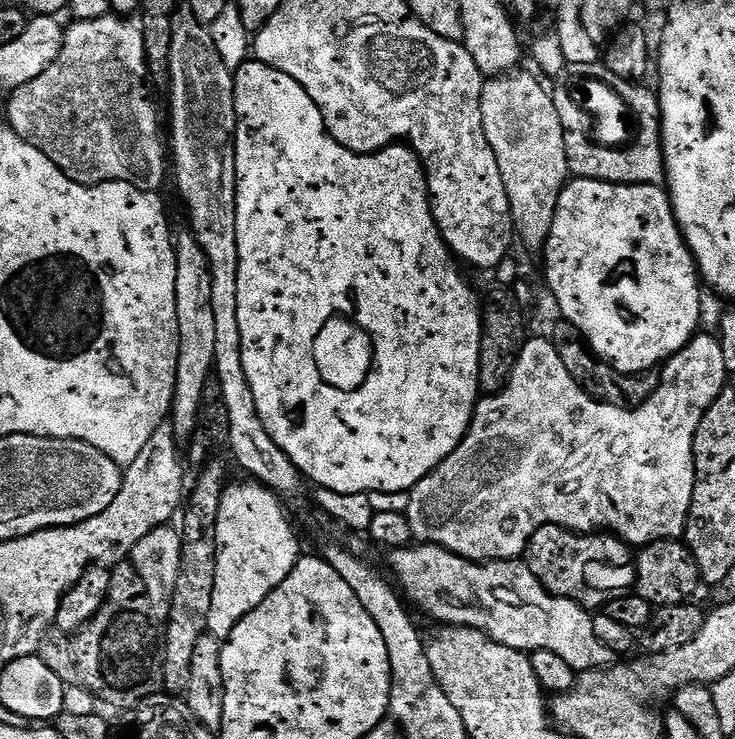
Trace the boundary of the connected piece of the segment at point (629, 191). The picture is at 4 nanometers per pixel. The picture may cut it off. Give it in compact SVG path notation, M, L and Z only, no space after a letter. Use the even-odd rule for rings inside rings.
M579 178L569 179L565 184L562 194L558 200L558 210L554 216L554 226L550 228L550 238L544 243L542 249L542 257L544 256L544 276L548 279L548 288L552 291L552 296L556 299L556 304L560 307L559 315L563 319L569 320L571 324L580 332L583 336L585 344L592 349L593 353L604 363L609 364L611 368L616 369L618 372L645 372L651 368L659 369L661 365L668 361L674 354L678 354L683 350L689 342L692 341L693 336L697 335L698 329L696 328L700 324L700 288L702 289L702 276L696 267L696 257L690 249L688 249L688 241L686 237L680 232L680 225L678 223L677 213L672 210L672 202L669 193L665 191L659 184L611 184L605 180L582 180Z

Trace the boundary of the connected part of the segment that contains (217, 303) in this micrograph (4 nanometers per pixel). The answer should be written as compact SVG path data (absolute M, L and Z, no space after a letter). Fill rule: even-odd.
M187 8L181 9L178 14L178 19L173 23L172 40L171 40L171 66L169 68L170 89L172 88L172 136L170 132L170 160L174 165L174 180L176 176L176 188L180 191L180 196L184 199L184 204L188 207L188 220L190 231L195 236L198 246L202 246L202 250L206 254L206 258L210 262L210 276L214 282L214 295L210 297L210 303L214 305L214 358L216 366L214 369L214 380L218 385L220 396L224 400L226 406L226 414L230 414L230 438L228 439L228 448L232 456L249 472L253 481L259 482L265 488L279 494L281 497L288 496L291 492L296 492L302 485L302 477L300 471L294 466L294 462L290 462L290 458L286 458L286 454L274 442L274 438L270 438L270 434L266 434L266 426L262 426L260 415L258 414L258 406L254 402L254 394L248 385L246 378L246 370L242 366L242 334L238 330L238 226L236 225L236 103L234 102L234 80L235 73L224 64L224 58L218 52L216 44L209 32L209 29L197 20L192 11Z

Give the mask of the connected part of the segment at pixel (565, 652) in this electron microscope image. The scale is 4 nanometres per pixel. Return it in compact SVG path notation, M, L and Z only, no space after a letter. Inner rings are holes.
M421 543L393 548L387 556L399 591L426 615L433 616L437 625L473 628L519 652L550 650L550 654L558 654L577 674L609 663L608 648L594 634L593 613L574 600L547 592L523 559L475 564L442 546Z

